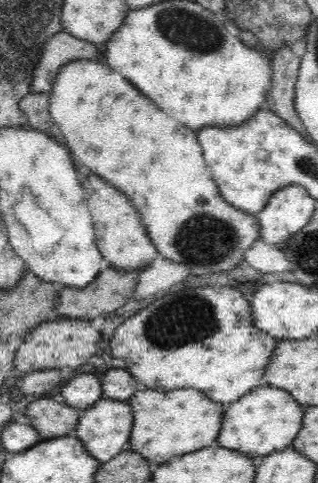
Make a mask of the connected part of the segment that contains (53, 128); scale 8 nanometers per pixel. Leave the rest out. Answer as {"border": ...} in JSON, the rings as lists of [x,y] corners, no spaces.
{"border":[[[30,92],[27,96],[23,95],[23,98],[20,98],[21,111],[28,118],[28,126],[49,135],[49,137],[53,137],[69,149],[66,146],[66,140],[61,129],[56,126],[53,117],[50,115],[49,99],[50,92]]]}

